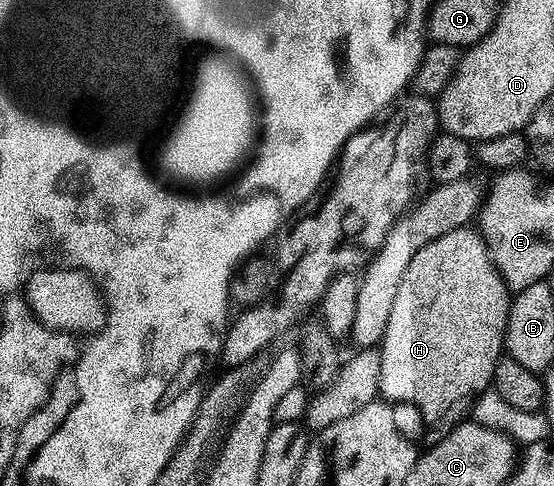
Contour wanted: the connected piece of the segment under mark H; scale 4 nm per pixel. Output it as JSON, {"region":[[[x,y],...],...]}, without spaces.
{"region":[[[465,228],[446,232],[446,236],[438,236],[438,240],[430,240],[426,248],[410,260],[410,268],[406,268],[406,276],[402,276],[402,284],[398,284],[398,296],[394,296],[394,308],[390,308],[390,324],[386,324],[384,337],[378,343],[382,356],[382,376],[380,377],[379,397],[389,403],[409,402],[418,413],[424,417],[428,430],[432,436],[443,436],[450,433],[454,427],[469,417],[472,402],[482,391],[492,386],[492,373],[500,363],[504,350],[504,329],[508,326],[508,308],[510,305],[510,291],[502,276],[496,271],[492,257],[488,254],[488,245],[475,229]]]}

